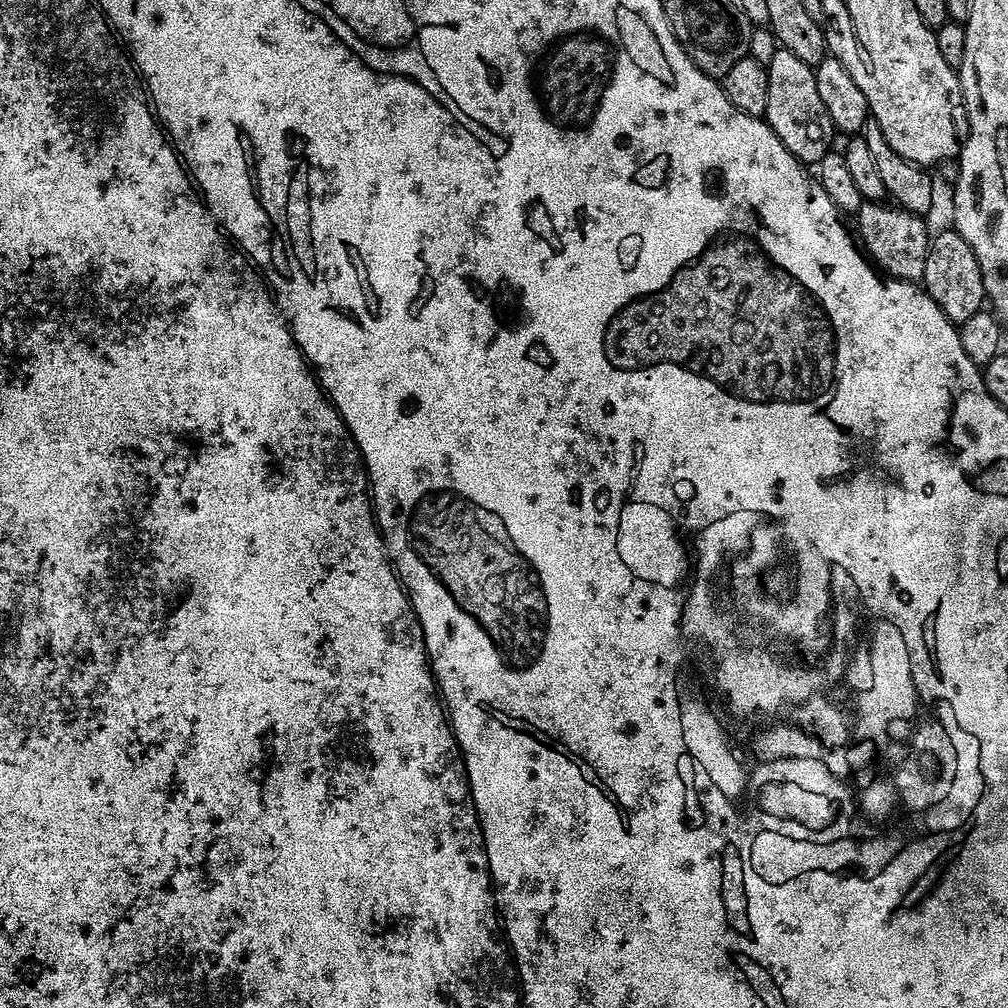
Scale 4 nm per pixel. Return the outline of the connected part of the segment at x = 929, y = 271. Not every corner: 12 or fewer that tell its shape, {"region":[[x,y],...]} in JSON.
{"region":[[931,237],[922,287],[957,326],[986,304],[970,242]]}

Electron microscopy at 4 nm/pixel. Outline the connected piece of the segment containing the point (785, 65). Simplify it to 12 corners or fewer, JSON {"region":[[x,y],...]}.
{"region":[[777,47],[763,119],[805,166],[833,147],[813,65]]}

